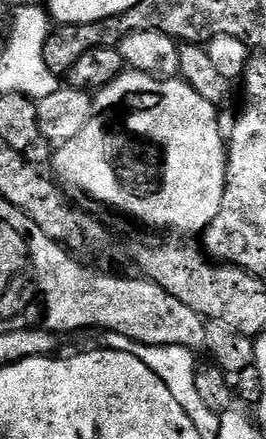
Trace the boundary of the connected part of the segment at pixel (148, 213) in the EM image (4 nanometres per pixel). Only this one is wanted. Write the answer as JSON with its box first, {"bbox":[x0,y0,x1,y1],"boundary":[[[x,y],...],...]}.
{"bbox":[52,71,228,235],"boundary":[[[123,71],[115,81],[97,90],[93,102],[98,112],[90,118],[84,131],[53,150],[52,166],[59,173],[57,176],[67,186],[76,185],[100,204],[119,209],[146,225],[195,235],[206,230],[216,215],[220,215],[226,194],[228,145],[216,106],[208,103],[204,95],[196,95],[184,80],[163,79],[137,71]]]}

